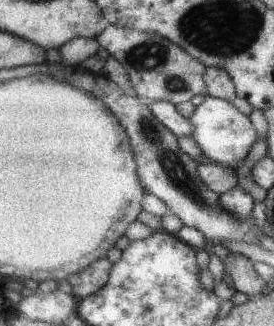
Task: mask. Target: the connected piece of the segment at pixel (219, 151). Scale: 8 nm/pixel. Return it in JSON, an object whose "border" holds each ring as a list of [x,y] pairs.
{"border":[[[205,95],[204,101],[194,109],[187,119],[191,121],[194,129],[191,137],[200,147],[203,155],[222,165],[224,163],[231,165],[242,160],[257,139],[249,118],[240,113],[231,102],[221,98]]]}

